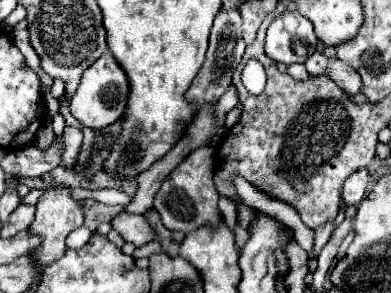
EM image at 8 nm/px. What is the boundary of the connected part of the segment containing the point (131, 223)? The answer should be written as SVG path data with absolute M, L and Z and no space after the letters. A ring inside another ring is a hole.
M121 212L111 220L111 226L123 236L125 242L135 244L137 248L159 238L157 230L147 222L145 216L125 216L125 212Z

